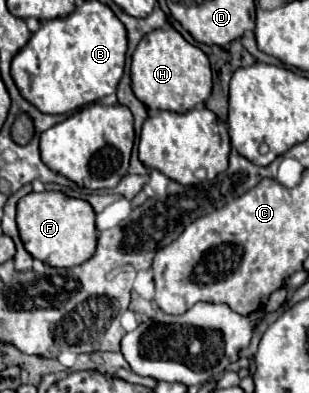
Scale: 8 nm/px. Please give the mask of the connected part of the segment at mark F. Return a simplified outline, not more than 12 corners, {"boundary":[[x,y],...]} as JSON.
{"boundary":[[61,191],[17,203],[25,249],[75,267],[97,249],[95,211]]}

